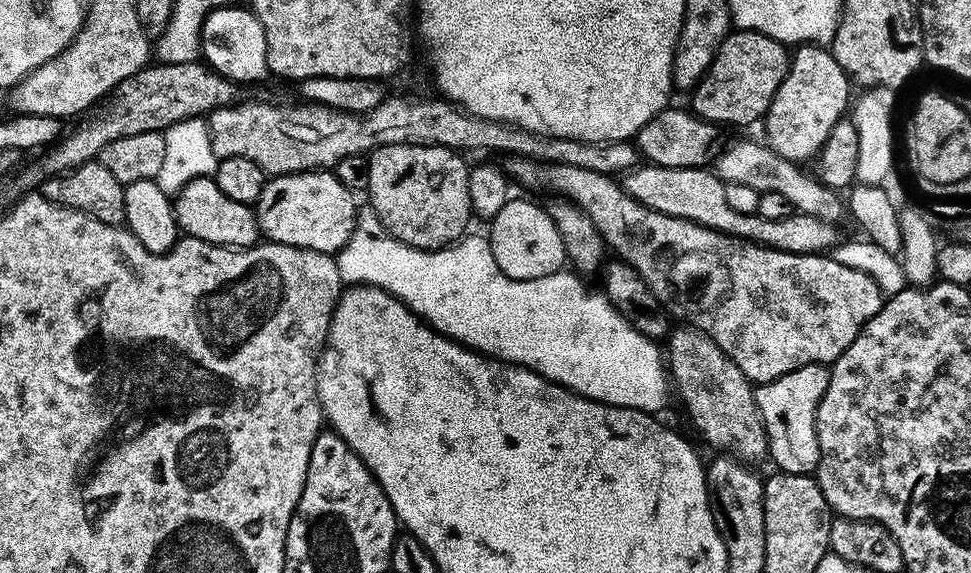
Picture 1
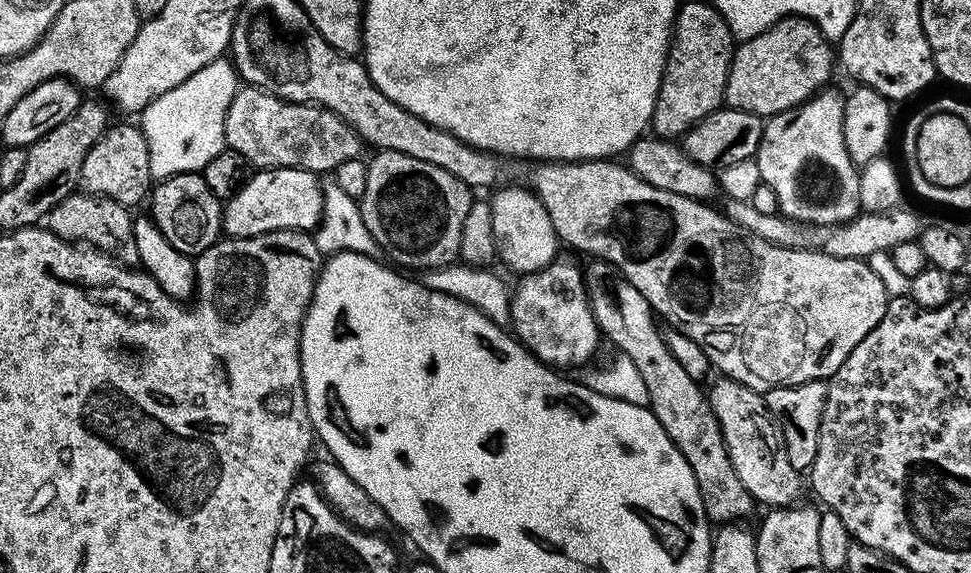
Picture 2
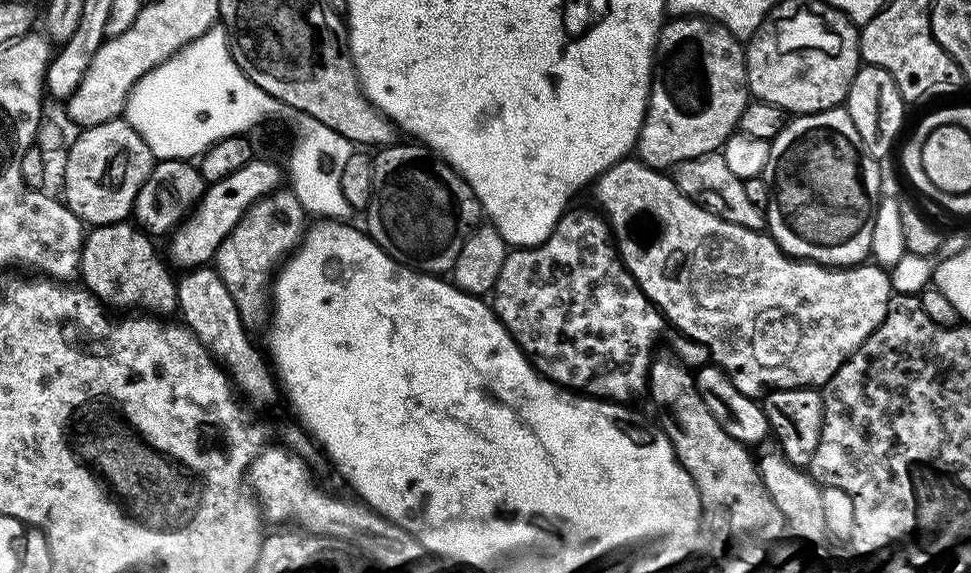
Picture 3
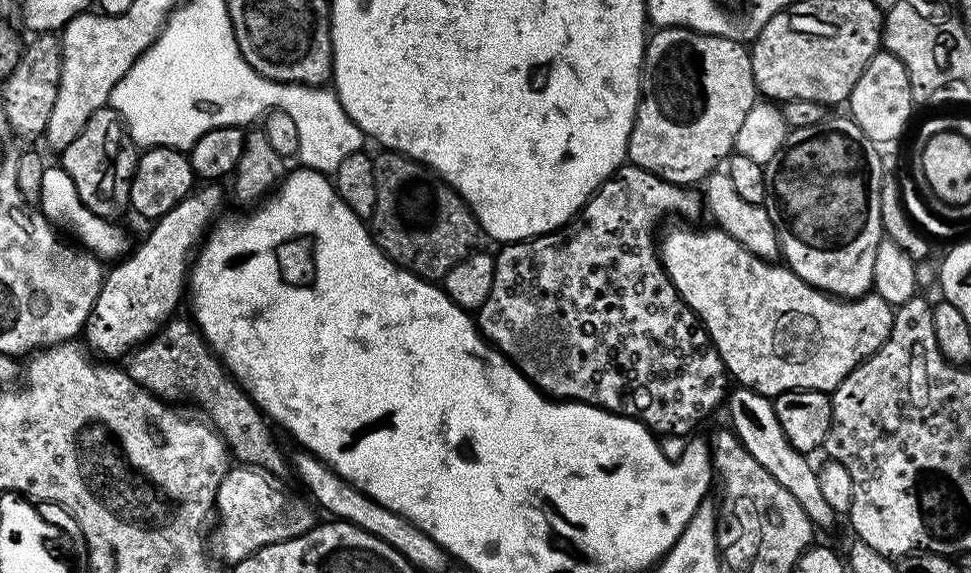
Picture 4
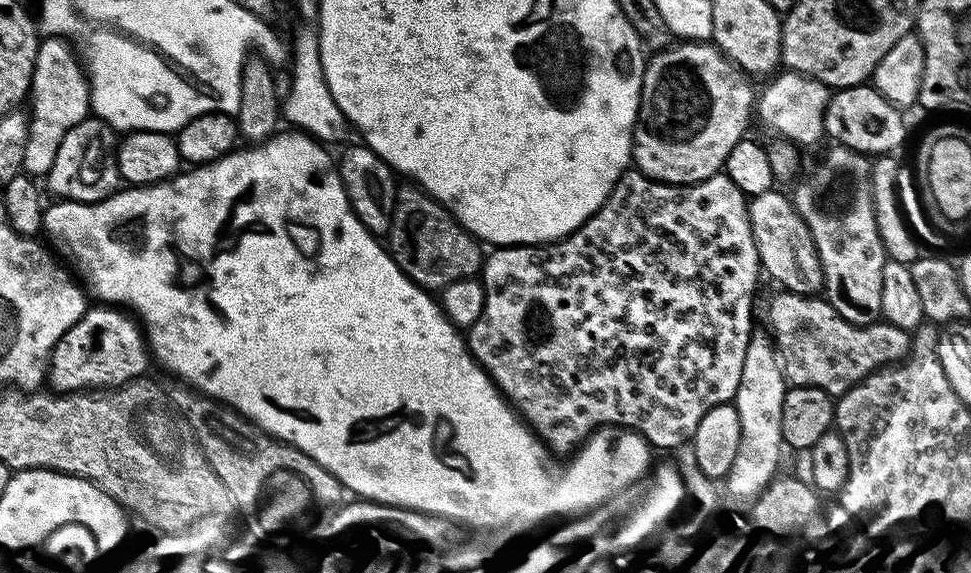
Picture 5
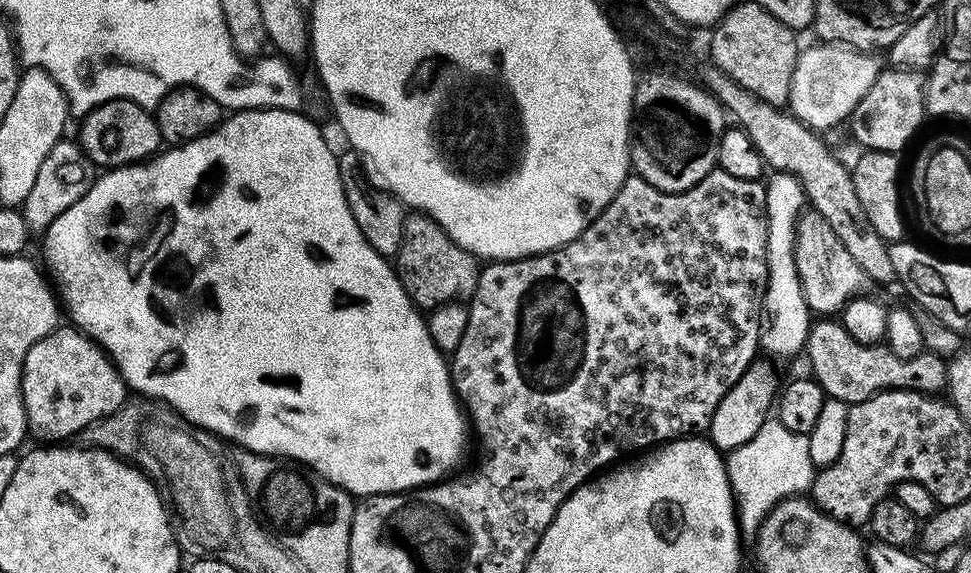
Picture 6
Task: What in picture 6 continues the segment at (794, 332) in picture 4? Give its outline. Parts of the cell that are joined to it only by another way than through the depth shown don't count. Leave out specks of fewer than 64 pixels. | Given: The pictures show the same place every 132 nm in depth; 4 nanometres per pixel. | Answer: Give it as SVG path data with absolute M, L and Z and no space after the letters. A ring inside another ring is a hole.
M820 318L817 321L816 325L813 323L807 329L807 331L809 330L808 364L812 367L811 375L822 386L825 397L841 400L843 404L851 406L858 402L866 402L866 398L870 398L875 392L885 392L887 388L927 392L929 394L940 394L947 389L948 360L945 357L925 350L918 353L914 358L898 358L898 354L894 354L886 346L873 346L862 342L854 342L854 338L850 338L850 334L846 334L844 325L835 319Z

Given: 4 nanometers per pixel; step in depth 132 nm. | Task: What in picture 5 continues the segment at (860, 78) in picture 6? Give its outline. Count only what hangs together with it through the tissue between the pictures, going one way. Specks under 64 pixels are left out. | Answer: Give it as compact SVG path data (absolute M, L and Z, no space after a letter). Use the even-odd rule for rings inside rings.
M784 70L767 81L768 89L758 96L758 118L768 128L773 128L777 137L797 146L816 144L825 135L824 111L828 108L830 89L827 84L801 72ZM781 75L781 76L780 76ZM780 76L780 77L779 77ZM776 79L777 80L772 80ZM772 80L772 81L771 81Z

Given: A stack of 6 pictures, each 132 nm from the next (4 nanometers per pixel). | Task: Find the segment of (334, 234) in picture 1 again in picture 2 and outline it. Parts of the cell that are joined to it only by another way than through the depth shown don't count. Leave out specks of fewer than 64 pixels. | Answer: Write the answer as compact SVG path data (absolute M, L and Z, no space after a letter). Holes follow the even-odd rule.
M262 168L253 171L248 181L223 205L223 235L241 240L278 230L315 233L324 217L322 180L315 172L301 168Z

